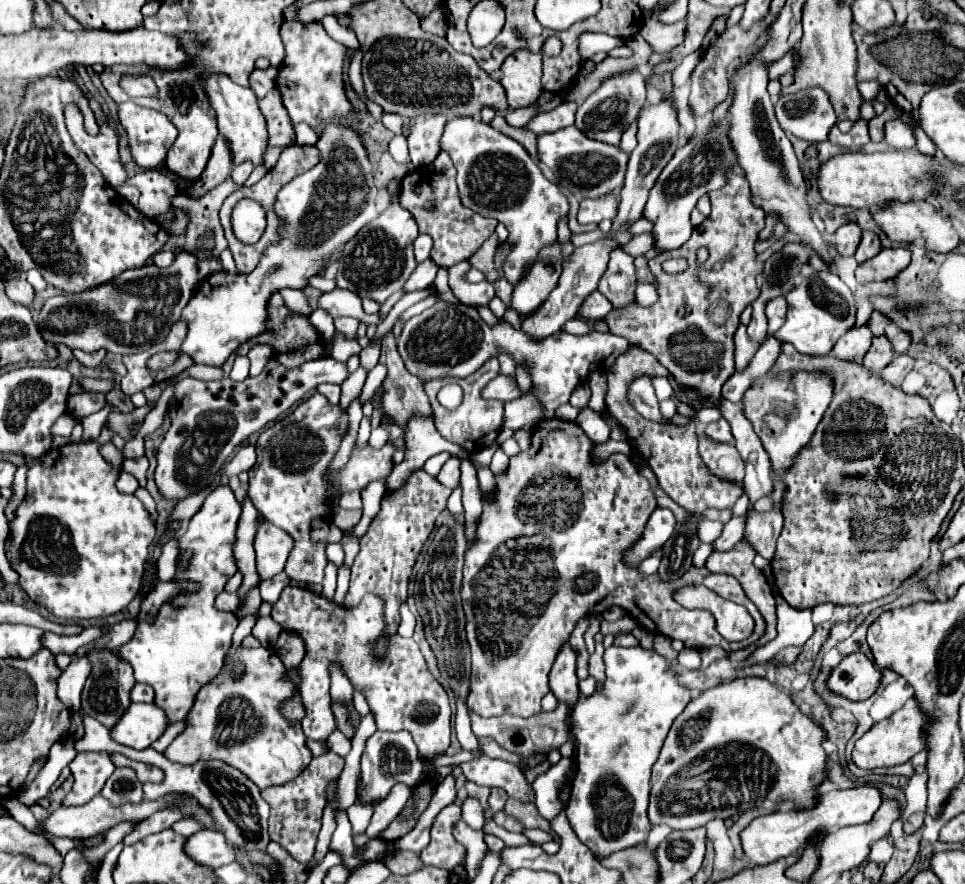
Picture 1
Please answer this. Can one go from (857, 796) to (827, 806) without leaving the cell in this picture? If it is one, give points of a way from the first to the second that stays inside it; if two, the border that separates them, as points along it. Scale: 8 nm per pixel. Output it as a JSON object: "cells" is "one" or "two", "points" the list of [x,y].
{"cells":"one","points":[[843,806]]}

